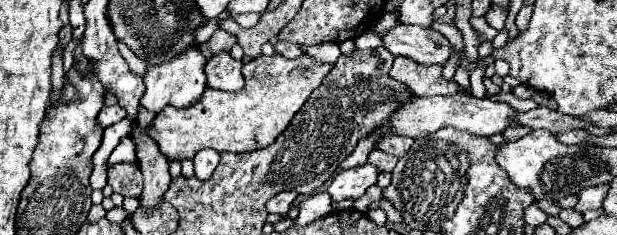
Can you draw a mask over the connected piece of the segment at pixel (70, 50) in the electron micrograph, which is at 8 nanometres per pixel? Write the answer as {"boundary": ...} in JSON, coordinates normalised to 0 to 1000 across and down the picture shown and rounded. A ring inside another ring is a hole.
{"boundary":[[[117,166],[102,217],[102,281],[104,281],[105,311],[110,306],[112,294],[118,281],[120,221],[125,191],[126,191],[126,174]]]}

